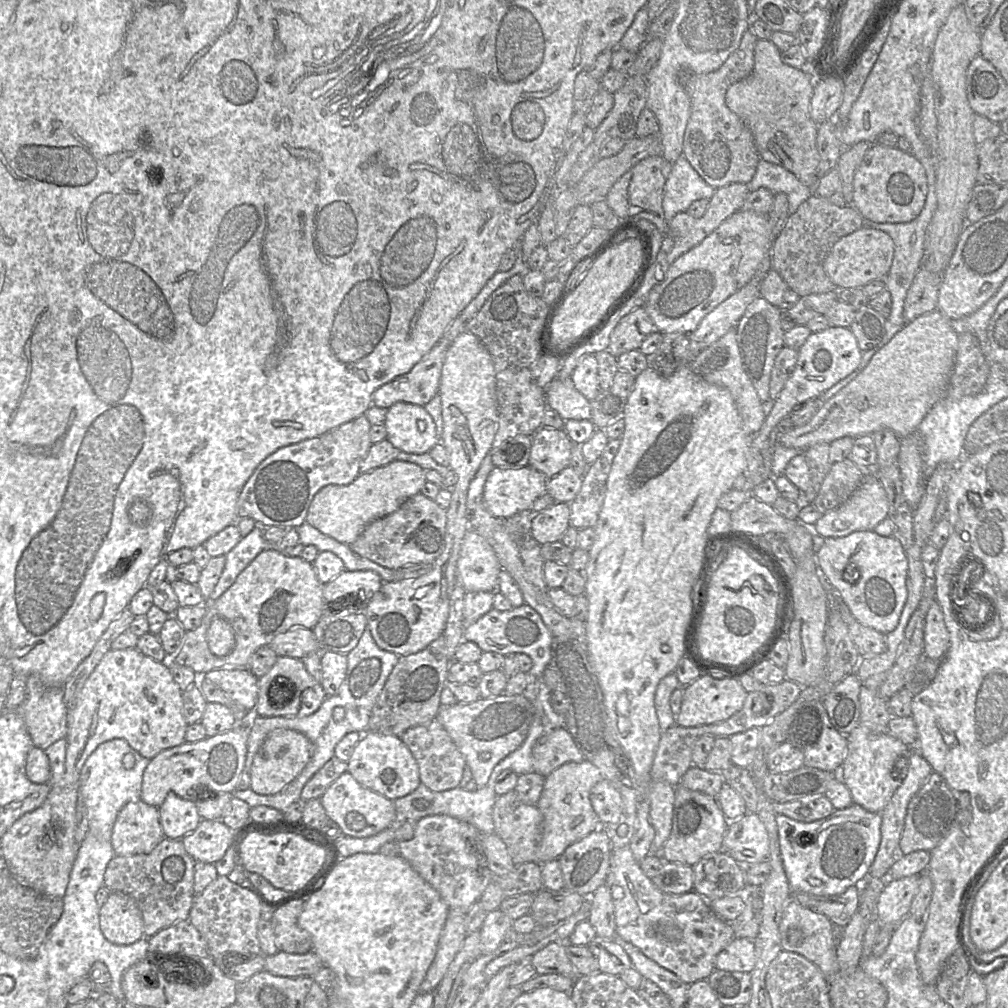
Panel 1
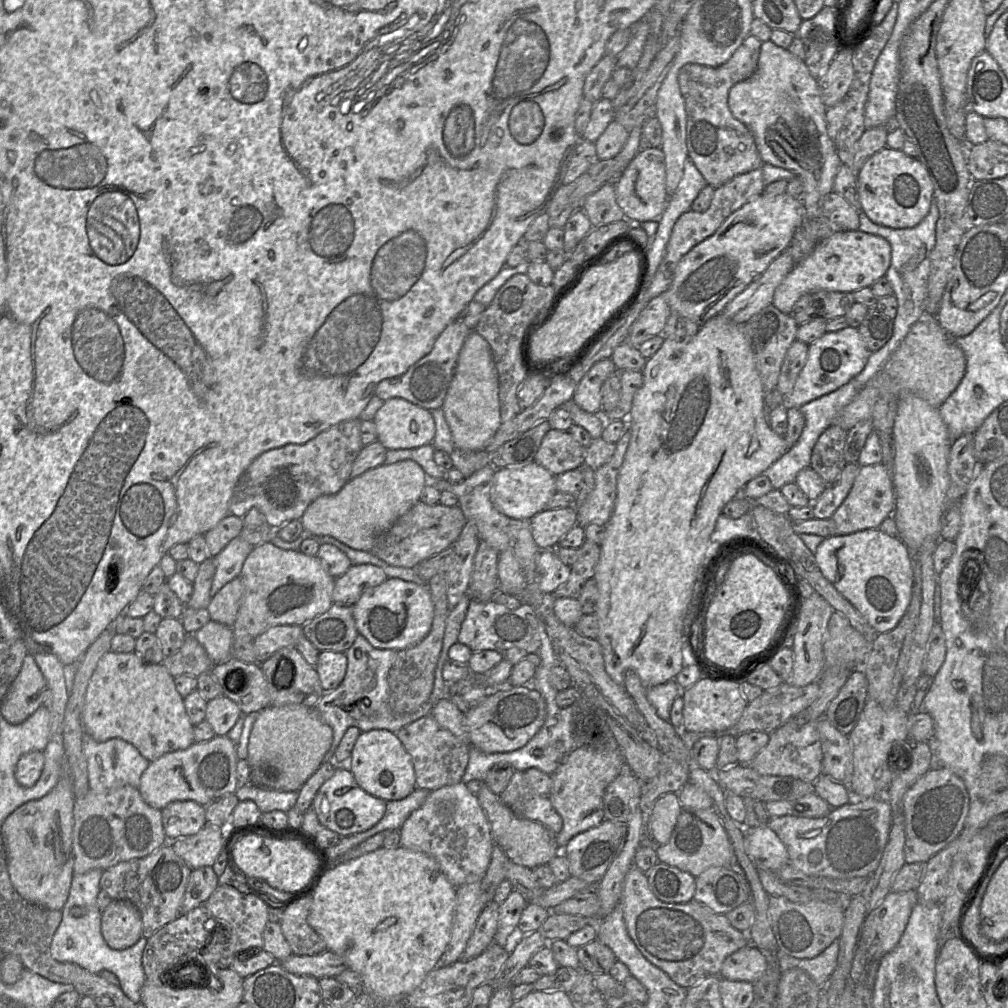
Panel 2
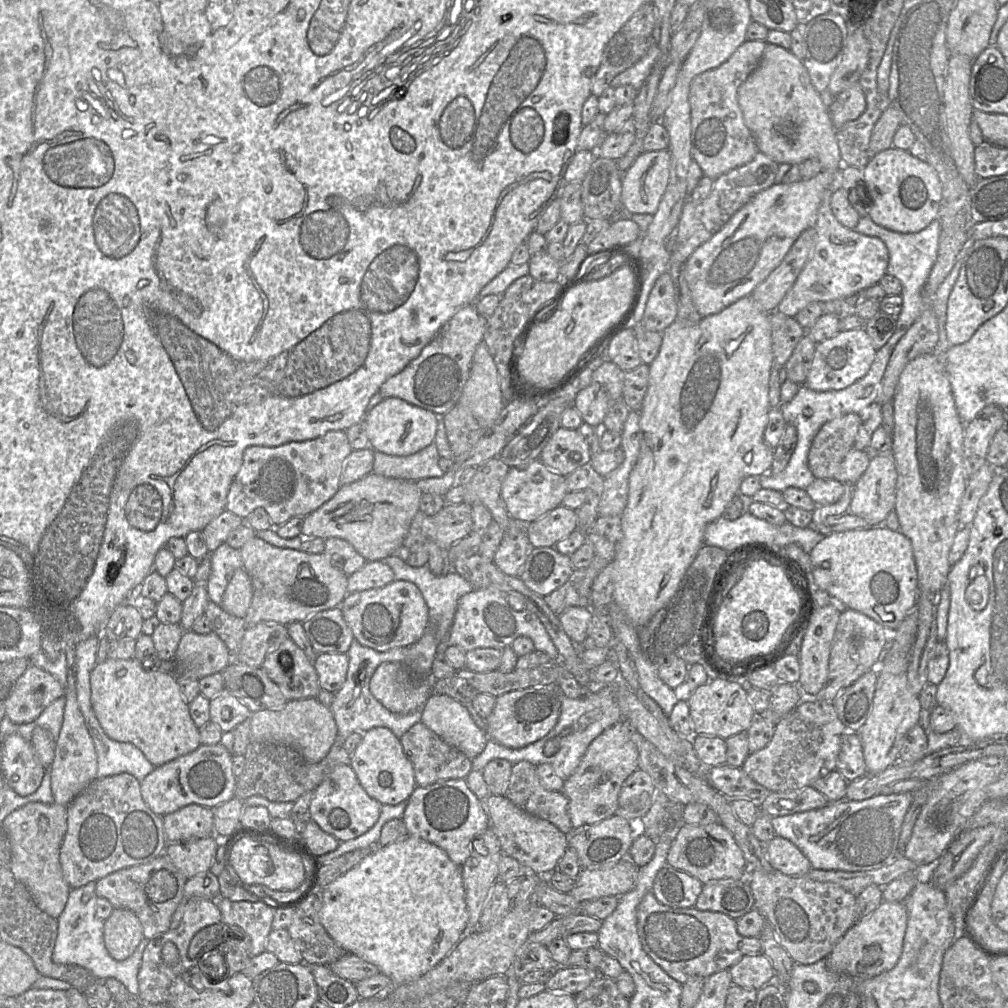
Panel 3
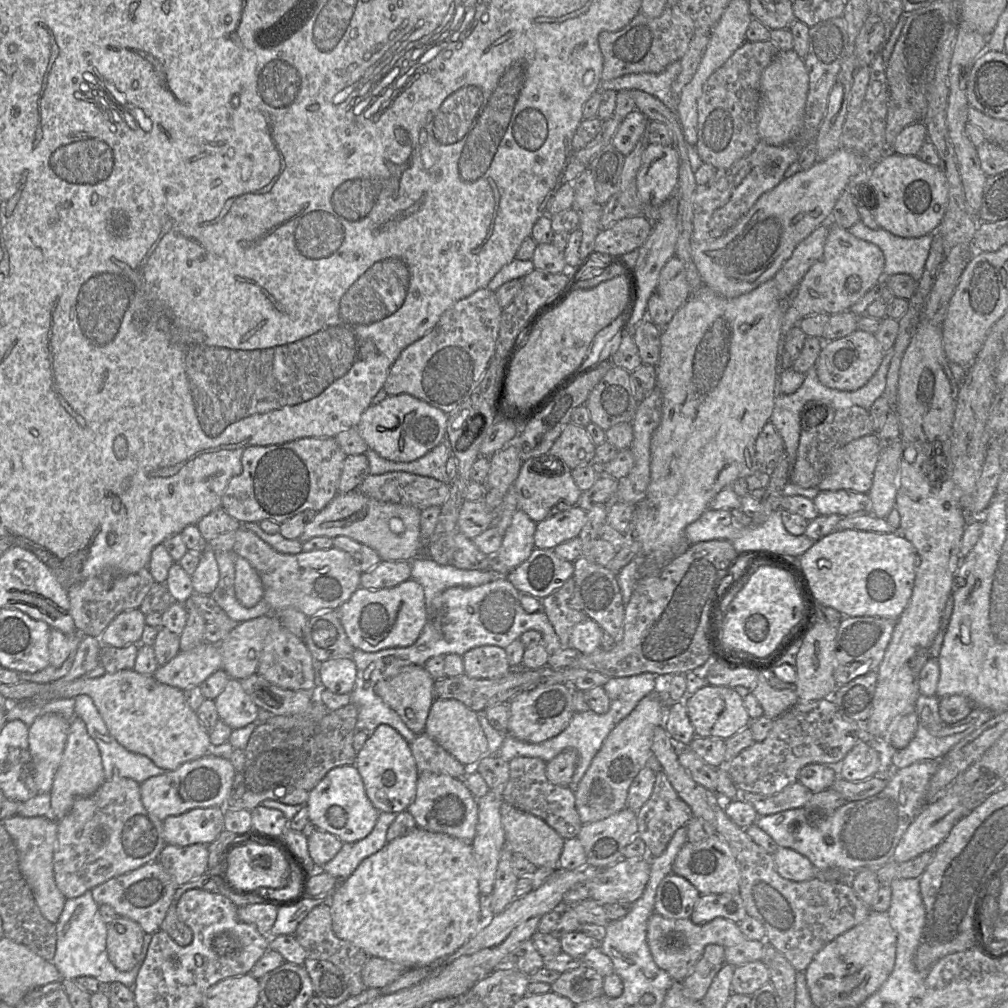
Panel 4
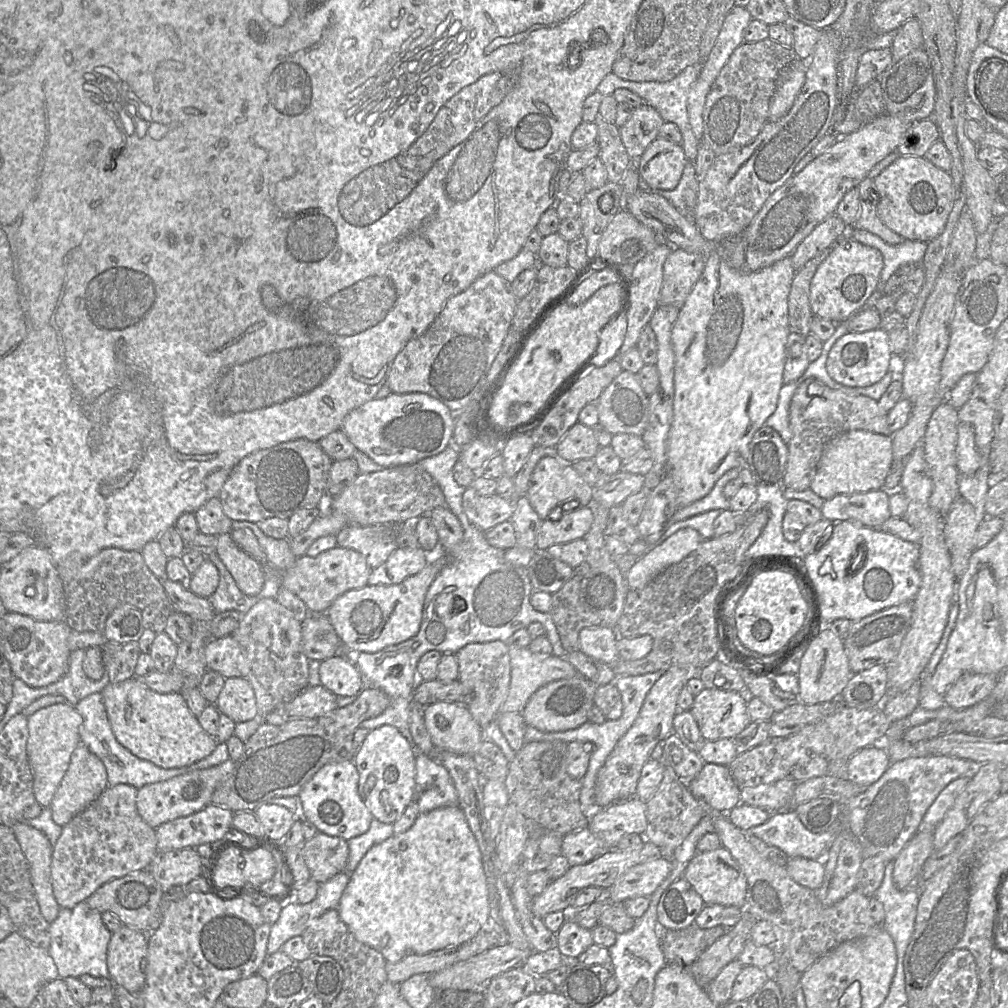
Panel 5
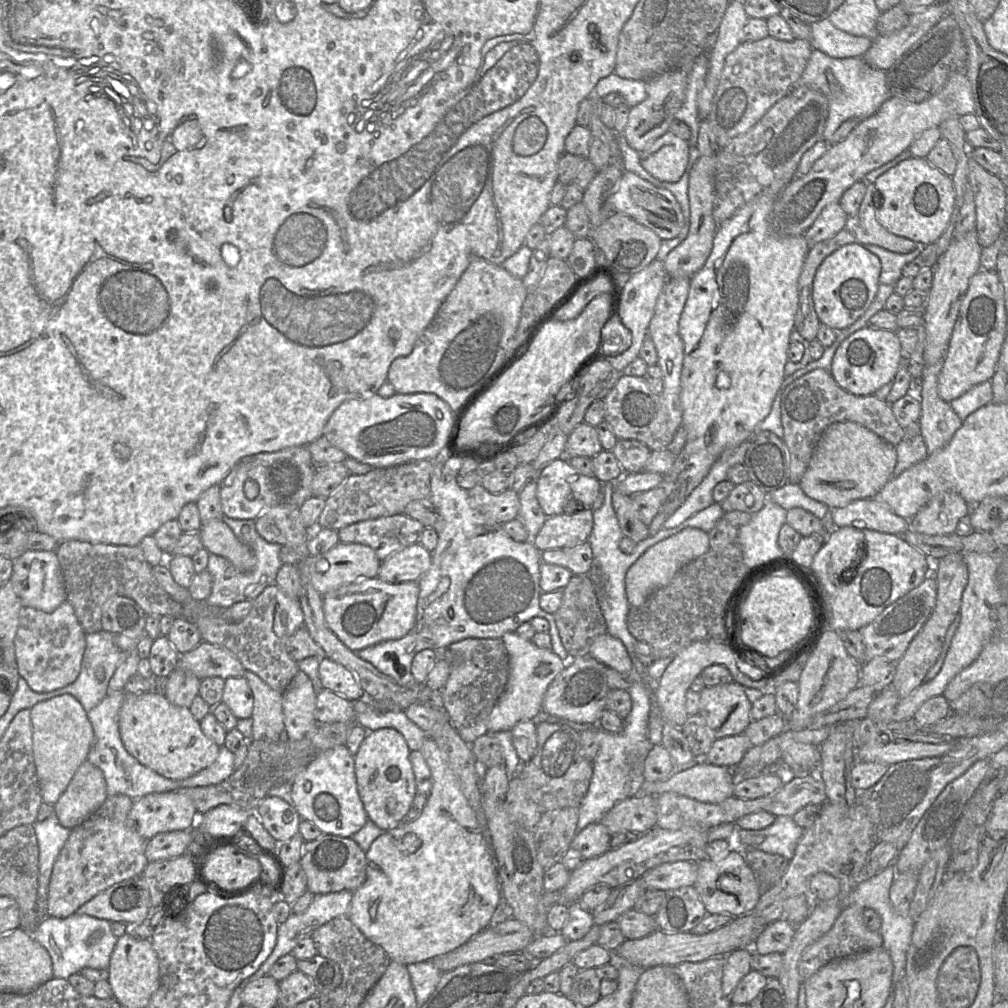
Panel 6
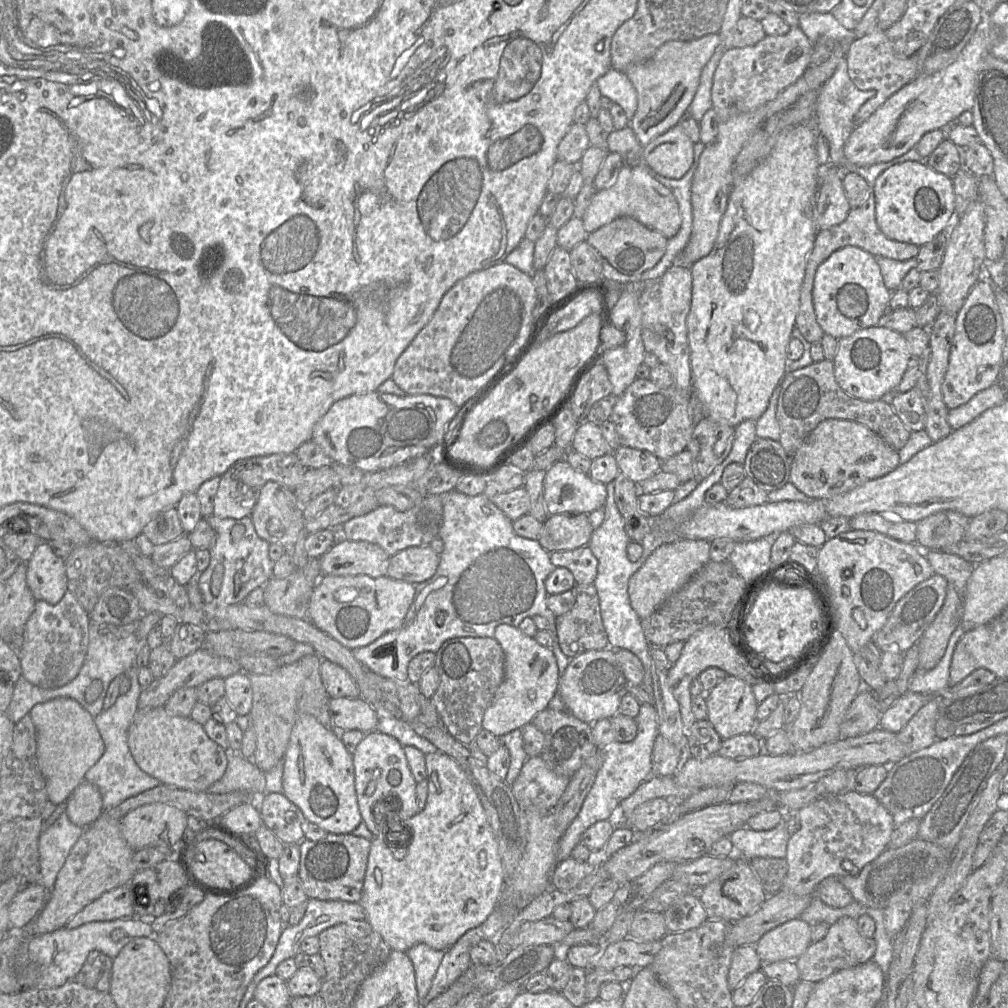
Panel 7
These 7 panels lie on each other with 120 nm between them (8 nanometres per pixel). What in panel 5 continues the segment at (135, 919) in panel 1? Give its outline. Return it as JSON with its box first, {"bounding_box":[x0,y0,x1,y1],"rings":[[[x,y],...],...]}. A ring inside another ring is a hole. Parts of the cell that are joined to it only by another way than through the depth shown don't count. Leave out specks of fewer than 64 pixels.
{"bounding_box":[107,926,148,995],"rings":[[[129,926],[111,933],[107,950],[107,967],[115,985],[137,995],[145,984],[148,943],[142,931]]]}

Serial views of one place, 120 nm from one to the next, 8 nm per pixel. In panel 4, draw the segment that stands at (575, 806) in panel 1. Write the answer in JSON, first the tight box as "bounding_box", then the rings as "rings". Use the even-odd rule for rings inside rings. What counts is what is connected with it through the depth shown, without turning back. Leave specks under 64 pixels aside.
{"bounding_box":[574,691,666,825],"rings":[[[653,691],[608,734],[574,792],[576,810],[583,825],[606,819],[626,807],[631,784],[652,755],[654,730],[664,725],[666,714],[662,697]]]}

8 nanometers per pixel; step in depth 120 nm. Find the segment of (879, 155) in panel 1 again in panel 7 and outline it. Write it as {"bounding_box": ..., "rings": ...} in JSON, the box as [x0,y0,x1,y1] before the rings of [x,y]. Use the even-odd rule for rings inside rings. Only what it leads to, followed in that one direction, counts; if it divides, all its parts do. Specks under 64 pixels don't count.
{"bounding_box":[872,161,957,247],"rings":[[[905,161],[889,167],[877,176],[872,192],[876,224],[887,238],[895,241],[920,247],[941,232],[948,232],[957,219],[952,178],[936,172],[926,161]]]}

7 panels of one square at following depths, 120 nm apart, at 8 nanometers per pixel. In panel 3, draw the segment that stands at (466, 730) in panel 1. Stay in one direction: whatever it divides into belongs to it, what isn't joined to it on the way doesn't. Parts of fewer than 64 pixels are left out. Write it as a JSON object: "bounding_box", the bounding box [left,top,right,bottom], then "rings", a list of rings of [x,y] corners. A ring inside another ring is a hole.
{"bounding_box":[485,684,561,748],"rings":[[[557,684],[532,686],[514,690],[496,697],[492,713],[485,719],[486,734],[509,748],[522,748],[536,742],[549,733],[556,725],[561,708]]]}

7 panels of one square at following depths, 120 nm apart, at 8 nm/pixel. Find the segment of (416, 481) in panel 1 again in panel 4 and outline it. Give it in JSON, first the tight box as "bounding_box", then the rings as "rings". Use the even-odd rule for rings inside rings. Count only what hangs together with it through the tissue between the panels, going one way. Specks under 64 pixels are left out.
{"bounding_box":[299,490,424,561],"rings":[[[357,490],[349,491],[347,493],[337,493],[332,501],[325,506],[322,510],[316,513],[313,520],[308,523],[303,532],[301,533],[299,540],[303,543],[314,537],[327,536],[334,538],[339,535],[344,535],[354,539],[357,542],[367,545],[375,550],[381,560],[405,560],[409,561],[414,557],[423,557],[424,548],[422,550],[422,536],[420,531],[420,510],[414,506],[381,502],[367,496],[364,496]],[[392,518],[398,518],[403,522],[404,530],[402,533],[395,533],[390,528],[390,520]]]}

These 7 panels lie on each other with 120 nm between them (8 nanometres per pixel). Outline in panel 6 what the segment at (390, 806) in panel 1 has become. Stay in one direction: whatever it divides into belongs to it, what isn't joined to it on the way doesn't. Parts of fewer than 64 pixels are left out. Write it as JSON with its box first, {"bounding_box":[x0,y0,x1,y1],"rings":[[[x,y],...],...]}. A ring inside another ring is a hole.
{"bounding_box":[292,745,368,838],"rings":[[[346,745],[321,753],[292,782],[292,803],[302,820],[314,823],[323,834],[349,838],[368,820],[360,799],[354,769],[354,756]]]}

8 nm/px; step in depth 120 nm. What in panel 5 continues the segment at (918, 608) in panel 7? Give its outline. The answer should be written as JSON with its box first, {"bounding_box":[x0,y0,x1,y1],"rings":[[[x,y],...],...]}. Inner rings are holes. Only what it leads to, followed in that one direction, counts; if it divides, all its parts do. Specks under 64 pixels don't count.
{"bounding_box":[843,602,912,673],"rings":[[[903,602],[853,621],[848,633],[843,638],[848,663],[853,673],[860,672],[874,665],[888,665],[897,656],[902,640],[912,621],[912,603]]]}

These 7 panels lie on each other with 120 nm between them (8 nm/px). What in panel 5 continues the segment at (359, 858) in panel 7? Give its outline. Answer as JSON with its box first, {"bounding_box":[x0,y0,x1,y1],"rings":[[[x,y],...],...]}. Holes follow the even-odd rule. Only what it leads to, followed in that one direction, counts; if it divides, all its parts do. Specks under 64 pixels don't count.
{"bounding_box":[303,832,349,883],"rings":[[[318,832],[303,843],[303,856],[310,878],[320,883],[346,871],[349,848],[347,841]]]}

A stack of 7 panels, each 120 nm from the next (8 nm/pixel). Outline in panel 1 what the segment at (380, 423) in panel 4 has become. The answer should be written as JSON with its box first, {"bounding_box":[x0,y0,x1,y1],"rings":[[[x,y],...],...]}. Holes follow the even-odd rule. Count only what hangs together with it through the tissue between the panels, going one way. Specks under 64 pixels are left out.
{"bounding_box":[383,402,438,454],"rings":[[[398,402],[387,409],[383,424],[386,440],[399,451],[425,454],[438,443],[434,421],[423,406]]]}

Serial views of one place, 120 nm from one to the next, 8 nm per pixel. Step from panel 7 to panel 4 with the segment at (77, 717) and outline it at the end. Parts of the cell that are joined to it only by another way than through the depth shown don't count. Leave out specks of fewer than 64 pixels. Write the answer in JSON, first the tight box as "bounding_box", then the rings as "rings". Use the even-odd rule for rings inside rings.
{"bounding_box":[28,714,70,793],"rings":[[[58,714],[35,719],[28,730],[32,775],[39,793],[50,793],[68,738],[70,720]]]}

